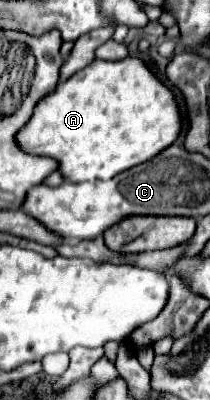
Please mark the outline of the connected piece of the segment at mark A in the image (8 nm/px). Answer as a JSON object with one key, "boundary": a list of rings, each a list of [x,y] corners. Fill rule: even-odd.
{"boundary":[[[128,56],[124,60],[118,60],[118,62],[108,62],[108,60],[94,60],[90,66],[86,66],[84,70],[76,72],[72,78],[68,78],[66,82],[58,84],[56,92],[52,92],[52,96],[46,96],[46,100],[40,100],[40,104],[36,106],[36,112],[30,120],[30,124],[26,124],[24,130],[20,130],[20,136],[16,136],[16,140],[20,140],[20,146],[30,152],[30,154],[42,154],[42,156],[52,156],[54,160],[60,162],[60,172],[66,180],[70,182],[84,182],[84,180],[108,180],[108,178],[114,178],[116,174],[132,168],[132,166],[138,166],[140,162],[146,162],[150,158],[154,158],[156,154],[160,154],[162,150],[166,150],[170,144],[176,142],[176,138],[180,136],[182,132],[182,114],[180,114],[180,108],[176,104],[176,98],[174,98],[174,92],[148,68],[148,64],[136,56]]]}

